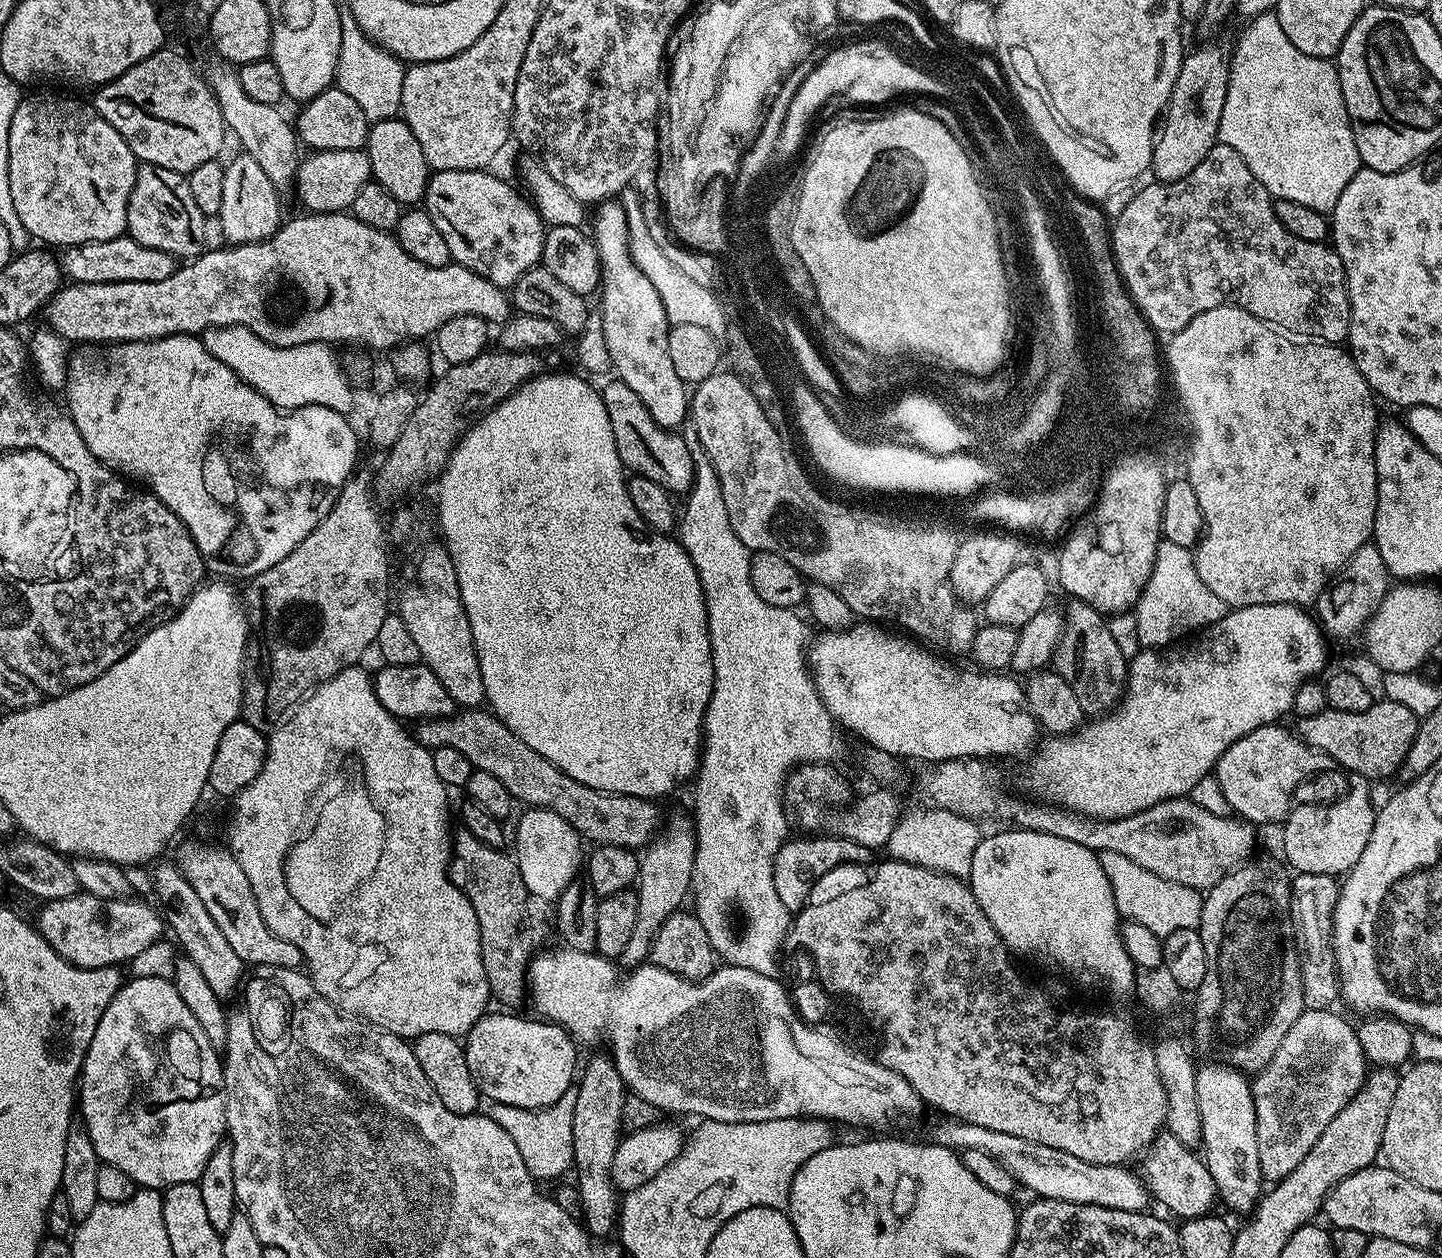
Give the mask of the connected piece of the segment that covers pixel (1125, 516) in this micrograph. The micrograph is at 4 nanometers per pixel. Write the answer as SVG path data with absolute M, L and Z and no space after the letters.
M1140 450L1126 453L1116 468L1109 467L1103 473L1096 503L1083 519L1071 525L1068 541L1056 560L1056 576L1072 600L1081 600L1105 614L1135 609L1162 539L1162 502L1168 489L1164 467L1149 460L1148 450Z

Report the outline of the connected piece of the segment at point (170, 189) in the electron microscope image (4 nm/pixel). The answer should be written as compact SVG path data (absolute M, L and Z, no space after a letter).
M140 164L136 169L134 190L130 190L126 222L127 235L142 246L168 252L177 258L195 258L205 251L206 218L194 203L187 175L183 172L165 170L163 166L153 164Z

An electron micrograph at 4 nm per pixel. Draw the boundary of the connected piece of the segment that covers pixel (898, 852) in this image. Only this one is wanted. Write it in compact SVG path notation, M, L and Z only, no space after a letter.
M926 808L924 812L905 811L897 820L885 844L887 855L898 861L926 866L948 876L965 879L973 862L974 850L982 839L979 823L941 808Z

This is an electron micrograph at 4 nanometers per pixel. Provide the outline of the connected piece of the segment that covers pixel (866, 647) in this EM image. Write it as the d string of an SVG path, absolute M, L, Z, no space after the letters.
M856 622L847 630L821 631L821 636L817 640L815 637L807 649L812 680L826 710L830 710L841 729L857 732L867 747L884 750L908 762L996 758L992 756L1004 756L1007 752L1020 756L1037 743L1038 725L1028 708L1021 681L992 670L967 672L964 668L955 668L944 661L947 659L943 655L929 650L923 643L900 634L891 636L888 632L891 631L872 622Z

